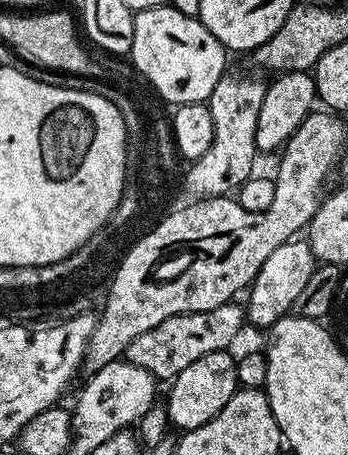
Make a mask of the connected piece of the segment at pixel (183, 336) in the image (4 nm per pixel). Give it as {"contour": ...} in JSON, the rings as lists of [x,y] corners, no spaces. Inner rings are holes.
{"contour":[[[236,305],[219,306],[197,314],[170,316],[170,320],[162,320],[162,324],[150,328],[150,332],[142,332],[142,336],[135,338],[128,346],[126,360],[138,368],[144,368],[157,380],[176,378],[178,372],[194,364],[194,360],[210,356],[210,352],[228,350],[231,347],[230,344],[239,336],[240,329],[246,326],[245,307]]]}

